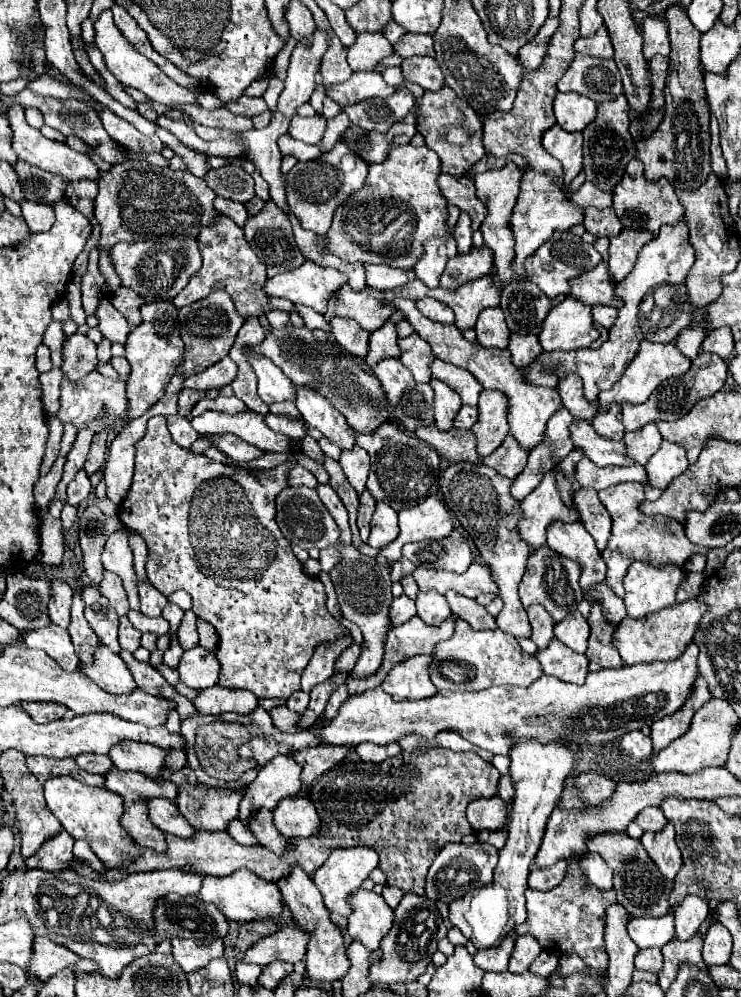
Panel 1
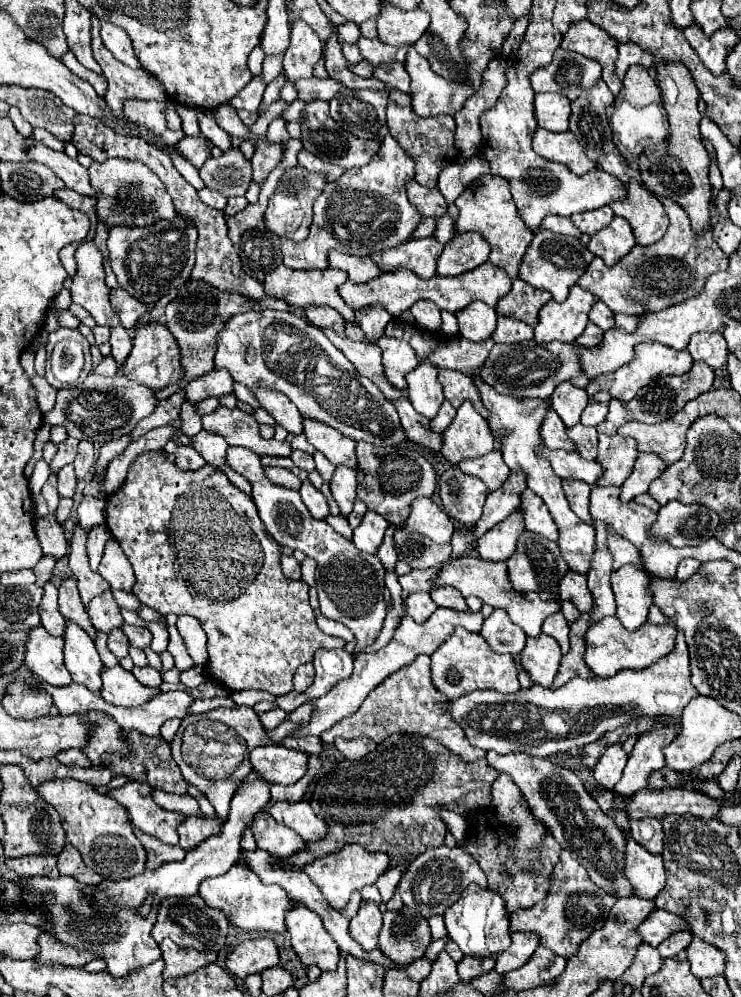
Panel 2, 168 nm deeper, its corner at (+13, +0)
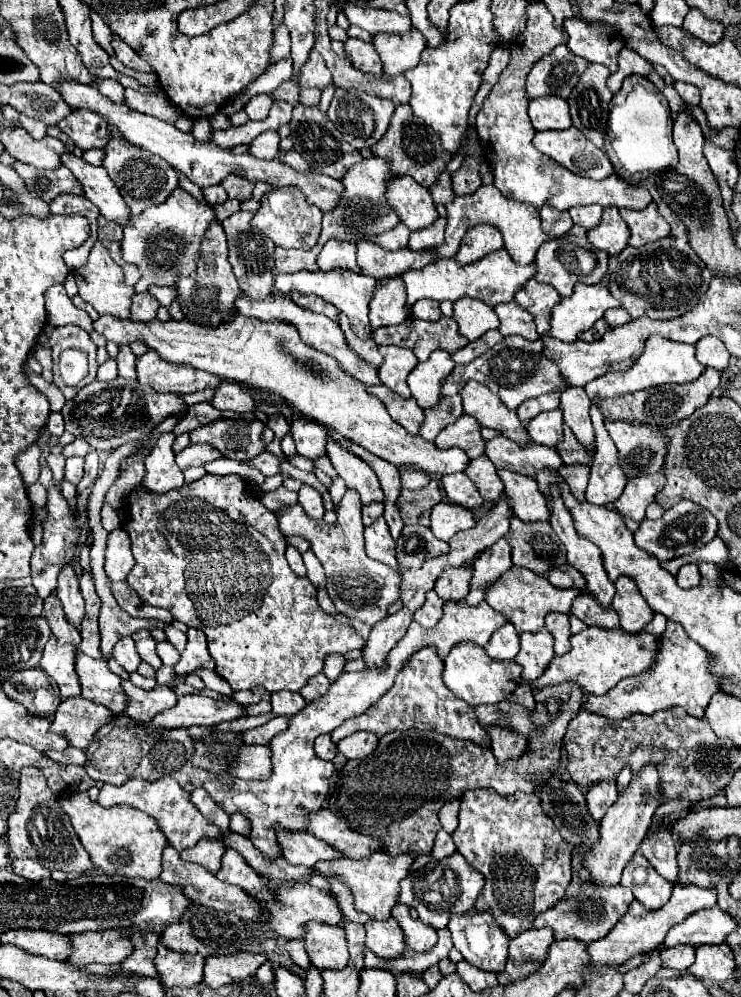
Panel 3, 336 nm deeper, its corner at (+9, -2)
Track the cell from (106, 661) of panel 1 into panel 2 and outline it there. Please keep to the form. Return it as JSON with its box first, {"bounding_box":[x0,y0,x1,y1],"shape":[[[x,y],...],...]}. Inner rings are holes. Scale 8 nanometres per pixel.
{"bounding_box":[101,665,161,707],"shape":[[[119,665],[115,667],[105,667],[103,673],[103,687],[101,687],[101,697],[111,703],[111,705],[121,705],[121,707],[137,707],[143,705],[145,701],[151,701],[153,697],[157,697],[157,693],[161,691],[157,689],[149,689],[145,685],[141,685],[131,671],[121,669]]]}

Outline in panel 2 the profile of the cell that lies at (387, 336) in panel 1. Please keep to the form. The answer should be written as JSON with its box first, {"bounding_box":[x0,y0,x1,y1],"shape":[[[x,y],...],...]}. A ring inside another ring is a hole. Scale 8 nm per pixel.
{"bounding_box":[357,305,391,341],"shape":[[[373,305],[369,309],[361,309],[357,313],[357,323],[365,331],[369,341],[377,341],[383,335],[385,325],[391,321],[391,315],[385,311],[383,305]]]}

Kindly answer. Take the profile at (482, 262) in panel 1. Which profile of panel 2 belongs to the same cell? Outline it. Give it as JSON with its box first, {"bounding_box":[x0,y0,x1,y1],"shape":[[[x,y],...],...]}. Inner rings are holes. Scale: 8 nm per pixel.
{"bounding_box":[437,231,489,275],"shape":[[[475,231],[457,233],[445,243],[437,261],[439,275],[461,275],[469,269],[483,265],[489,259],[489,243]]]}

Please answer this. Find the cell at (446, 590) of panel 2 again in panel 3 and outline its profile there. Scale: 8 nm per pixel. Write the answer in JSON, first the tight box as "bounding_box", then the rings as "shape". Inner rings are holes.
{"bounding_box":[435,567,471,601],"shape":[[[459,567],[453,571],[445,571],[441,579],[435,583],[435,593],[443,601],[463,601],[469,593],[469,581],[471,581],[471,567]]]}

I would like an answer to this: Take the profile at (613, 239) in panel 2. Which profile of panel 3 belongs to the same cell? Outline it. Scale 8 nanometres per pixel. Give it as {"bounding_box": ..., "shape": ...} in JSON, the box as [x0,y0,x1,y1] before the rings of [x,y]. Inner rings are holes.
{"bounding_box":[587,207,629,255],"shape":[[[615,207],[605,209],[601,223],[595,229],[587,231],[587,239],[591,241],[591,245],[595,249],[607,251],[609,255],[619,255],[627,247],[629,235],[629,227]]]}

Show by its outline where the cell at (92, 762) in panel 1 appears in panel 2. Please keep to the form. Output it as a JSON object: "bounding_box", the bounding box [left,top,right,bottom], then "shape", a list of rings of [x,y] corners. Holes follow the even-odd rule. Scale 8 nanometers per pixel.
{"bounding_box":[57,749,91,767],"shape":[[[65,749],[61,753],[57,753],[57,759],[63,765],[77,765],[77,767],[91,767],[89,757],[85,757],[85,753],[81,749]]]}

